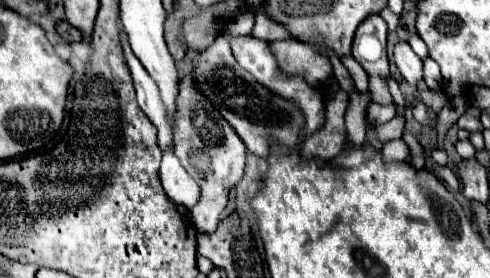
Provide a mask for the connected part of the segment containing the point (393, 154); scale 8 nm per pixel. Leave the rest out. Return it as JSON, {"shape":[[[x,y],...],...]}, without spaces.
{"shape":[[[403,138],[385,142],[385,146],[383,146],[383,160],[385,162],[404,161],[407,160],[407,156],[409,156],[409,146],[405,144]]]}

